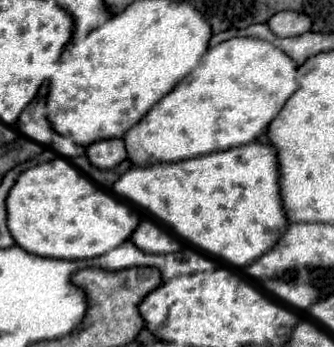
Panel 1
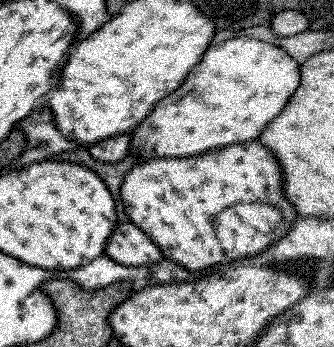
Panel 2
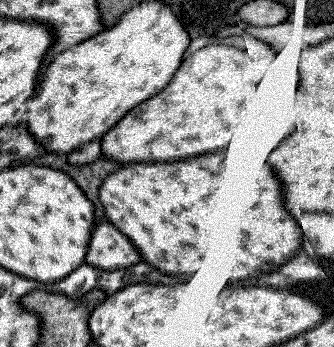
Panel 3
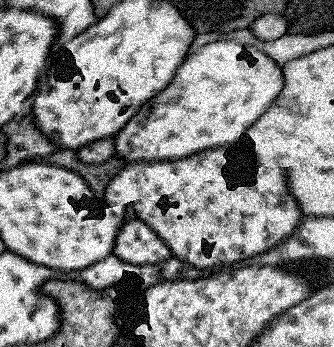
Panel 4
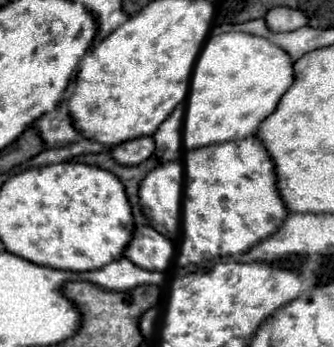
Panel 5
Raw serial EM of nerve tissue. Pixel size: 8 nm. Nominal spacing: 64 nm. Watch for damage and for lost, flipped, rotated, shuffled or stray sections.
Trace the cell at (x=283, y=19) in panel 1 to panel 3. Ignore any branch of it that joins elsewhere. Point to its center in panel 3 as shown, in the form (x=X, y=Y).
(x=262, y=13)

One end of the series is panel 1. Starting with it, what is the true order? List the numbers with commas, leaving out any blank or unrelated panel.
1, 5, 2, 4, 3

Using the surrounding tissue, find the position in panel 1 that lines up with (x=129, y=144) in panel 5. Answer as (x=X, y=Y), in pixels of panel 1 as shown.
(x=96, y=147)

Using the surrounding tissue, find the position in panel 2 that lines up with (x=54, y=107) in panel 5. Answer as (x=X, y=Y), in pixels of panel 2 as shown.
(x=41, y=104)

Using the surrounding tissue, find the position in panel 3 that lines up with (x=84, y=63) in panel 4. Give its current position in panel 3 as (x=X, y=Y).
(x=88, y=67)

